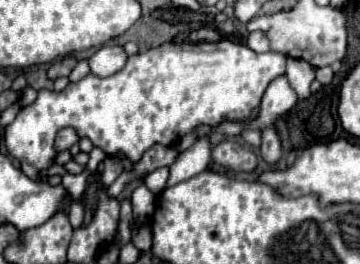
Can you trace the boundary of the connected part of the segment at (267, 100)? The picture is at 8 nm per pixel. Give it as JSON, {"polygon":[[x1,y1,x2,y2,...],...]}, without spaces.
{"polygon":[[285,75,273,79,261,99,261,113,257,119,249,121,249,127,263,129,271,127,283,113,287,113,297,103,297,93,293,91,289,79]]}

